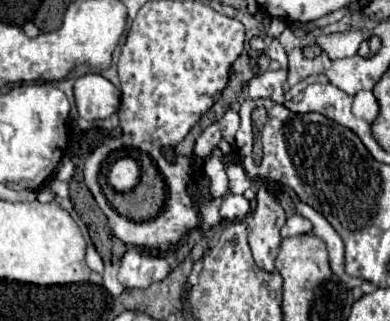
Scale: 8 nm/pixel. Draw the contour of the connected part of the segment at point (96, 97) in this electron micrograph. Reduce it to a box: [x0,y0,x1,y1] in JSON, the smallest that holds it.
[75,73,121,119]

